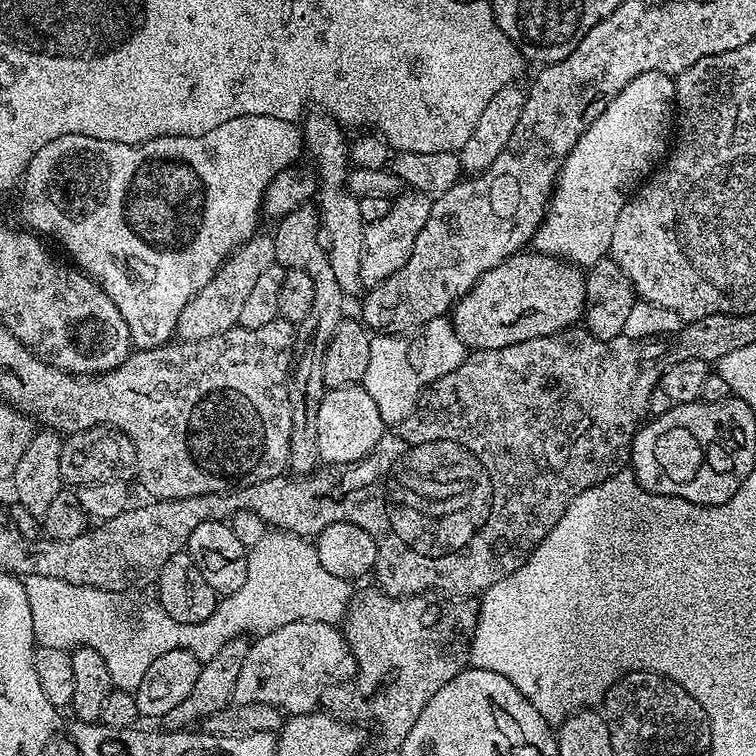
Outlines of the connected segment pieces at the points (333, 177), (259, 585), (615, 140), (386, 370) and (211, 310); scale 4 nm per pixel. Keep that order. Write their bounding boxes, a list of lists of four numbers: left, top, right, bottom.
[[302,110,366,294],[23,530,349,692],[534,72,676,266],[362,316,469,426],[175,234,276,342]]

